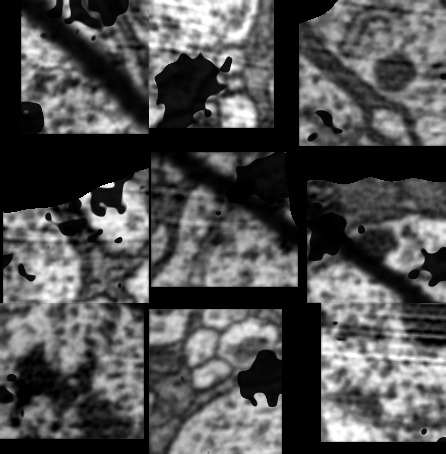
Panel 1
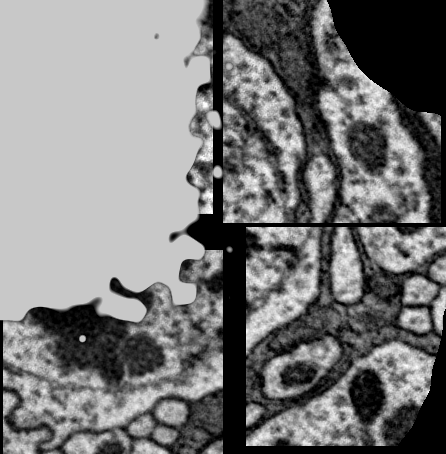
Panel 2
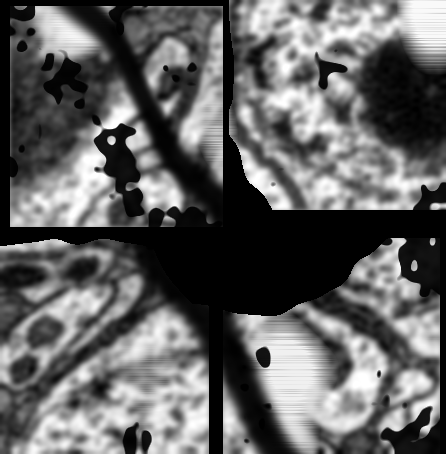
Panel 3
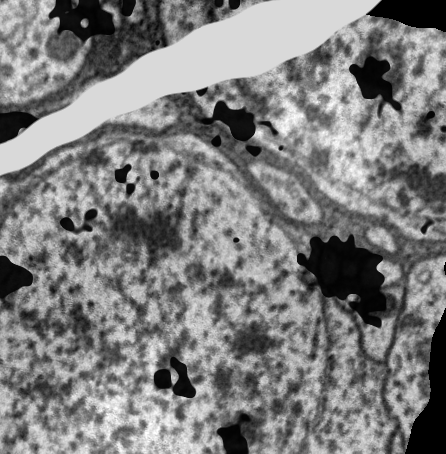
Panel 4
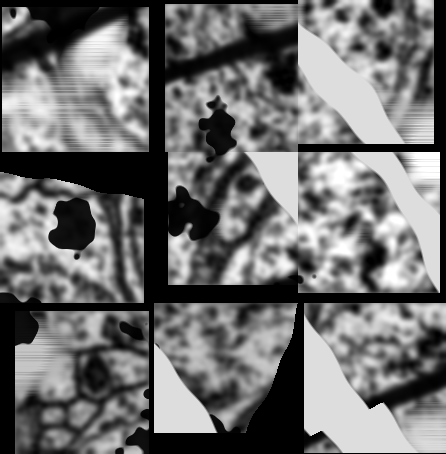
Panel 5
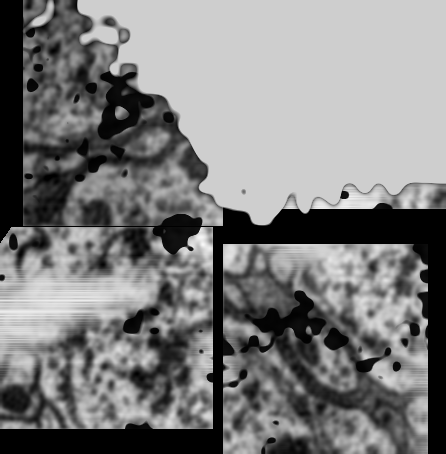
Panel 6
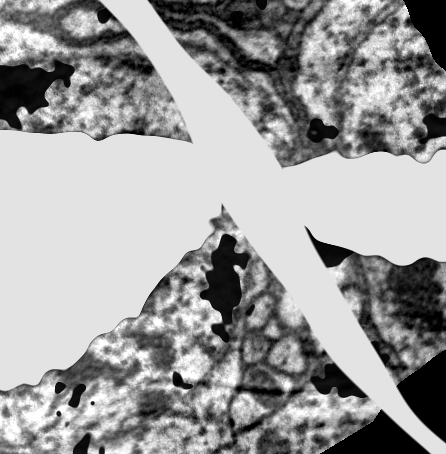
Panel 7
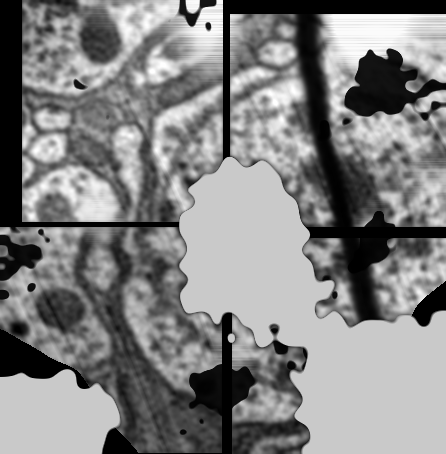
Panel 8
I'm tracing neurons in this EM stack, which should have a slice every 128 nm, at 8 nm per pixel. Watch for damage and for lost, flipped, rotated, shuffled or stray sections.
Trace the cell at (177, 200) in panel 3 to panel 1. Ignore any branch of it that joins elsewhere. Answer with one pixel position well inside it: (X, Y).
(238, 118)

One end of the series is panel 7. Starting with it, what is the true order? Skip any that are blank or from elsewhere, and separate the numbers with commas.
7, 4, 5, 6, 1, 8, 2, 3

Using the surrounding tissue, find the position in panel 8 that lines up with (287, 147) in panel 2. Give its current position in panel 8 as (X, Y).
(145, 287)

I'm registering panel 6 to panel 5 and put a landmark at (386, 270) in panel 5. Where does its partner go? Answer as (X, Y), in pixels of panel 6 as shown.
(412, 195)

